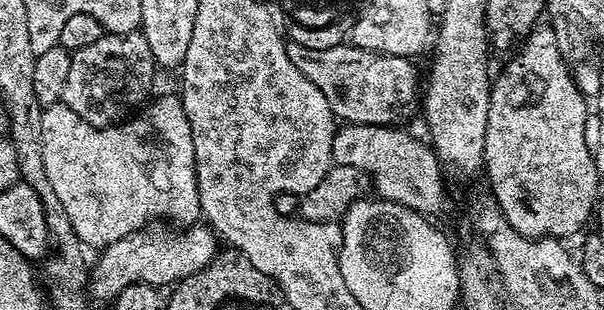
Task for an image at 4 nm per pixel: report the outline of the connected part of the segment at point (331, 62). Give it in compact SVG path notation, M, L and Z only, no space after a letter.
M295 42L287 43L289 61L321 89L336 120L349 123L388 122L387 115L407 115L416 110L421 99L421 77L405 55L383 55L354 45L329 49L307 49Z

